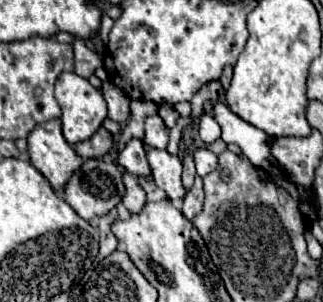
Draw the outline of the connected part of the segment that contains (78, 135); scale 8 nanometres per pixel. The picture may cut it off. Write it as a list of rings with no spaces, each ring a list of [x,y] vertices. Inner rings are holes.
[[[61,72],[59,74],[59,80],[55,82],[55,98],[63,110],[63,114],[61,114],[63,136],[69,144],[77,144],[77,142],[91,138],[107,116],[107,102],[101,96],[101,92],[95,90],[87,78],[77,76],[75,72]]]

